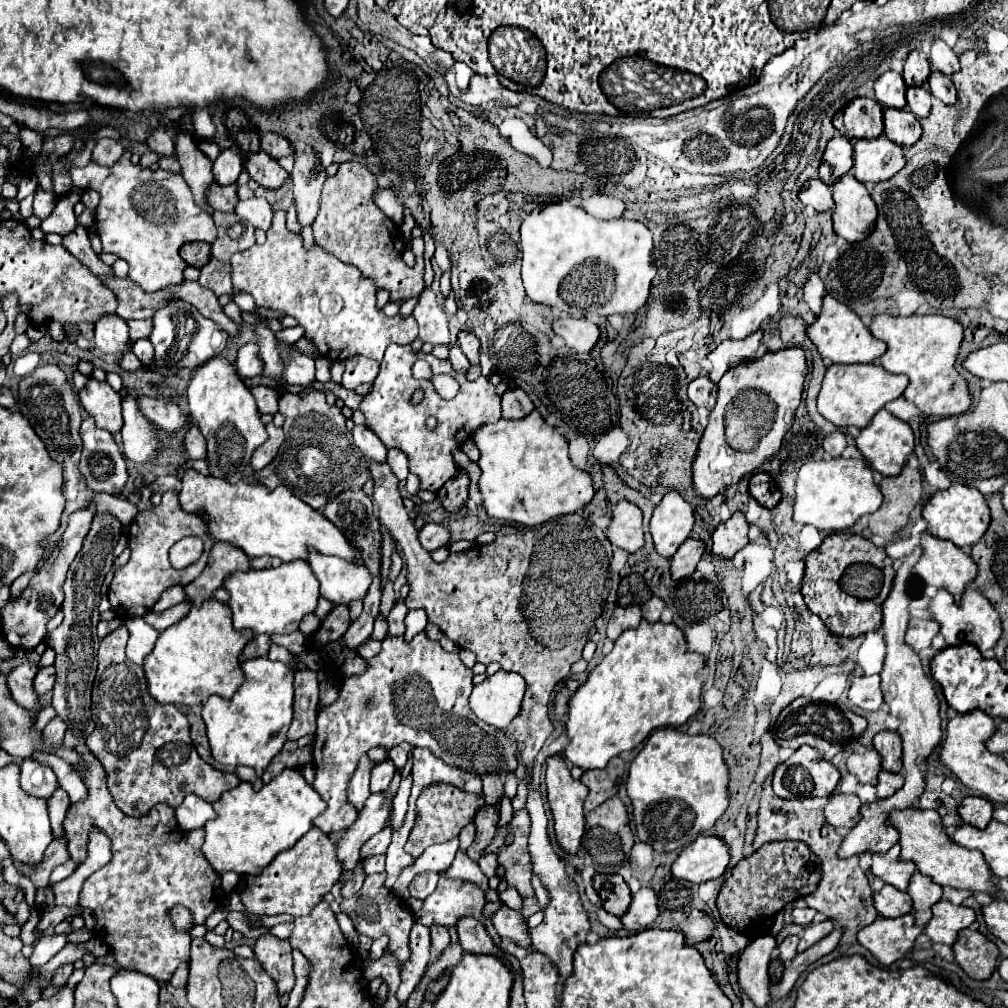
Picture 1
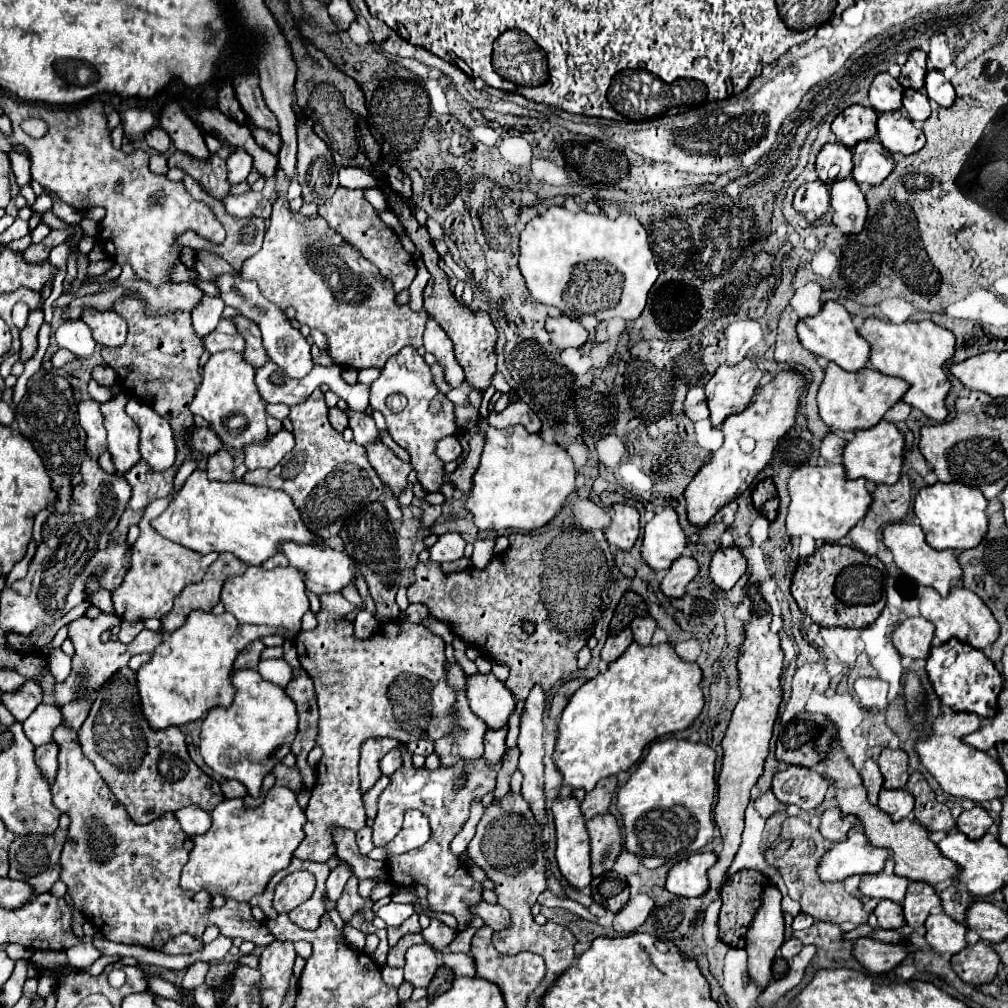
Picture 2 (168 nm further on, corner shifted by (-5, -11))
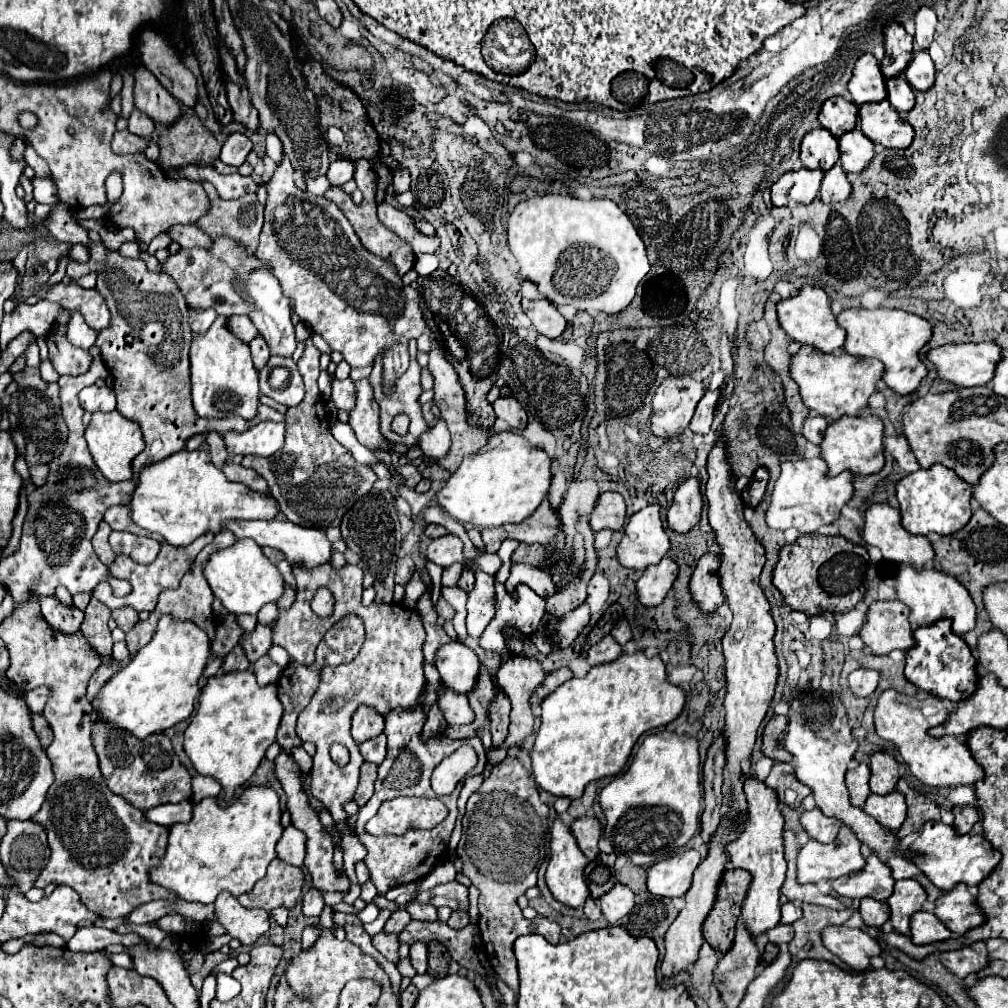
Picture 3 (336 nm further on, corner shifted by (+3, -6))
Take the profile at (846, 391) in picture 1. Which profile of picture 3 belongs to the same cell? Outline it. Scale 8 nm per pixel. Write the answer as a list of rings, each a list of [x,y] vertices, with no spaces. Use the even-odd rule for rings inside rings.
[[[802,346],[800,352],[792,358],[790,366],[792,378],[800,386],[800,396],[804,404],[834,422],[840,416],[860,416],[868,408],[868,398],[878,390],[878,382],[884,378],[884,364],[880,360],[856,358],[844,352],[824,354],[812,346]]]

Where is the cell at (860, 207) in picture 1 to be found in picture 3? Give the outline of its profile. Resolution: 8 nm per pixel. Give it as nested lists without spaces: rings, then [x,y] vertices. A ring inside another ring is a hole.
[[[836,164],[832,170],[828,170],[824,174],[820,198],[822,198],[824,204],[834,204],[834,202],[848,200],[850,194],[852,194],[852,186],[846,180],[846,172],[842,170],[840,164]]]

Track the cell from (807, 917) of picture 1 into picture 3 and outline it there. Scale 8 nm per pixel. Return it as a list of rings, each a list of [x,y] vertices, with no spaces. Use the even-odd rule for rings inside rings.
[[[786,902],[782,906],[782,920],[780,920],[780,924],[792,924],[792,922],[796,922],[800,918],[802,918],[802,908],[798,904]]]

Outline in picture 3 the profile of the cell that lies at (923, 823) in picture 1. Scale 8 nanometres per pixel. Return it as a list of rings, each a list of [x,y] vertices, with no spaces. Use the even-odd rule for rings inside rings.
[[[800,688],[792,700],[792,710],[790,710],[790,722],[788,722],[788,734],[784,740],[784,748],[792,752],[794,756],[794,768],[796,768],[796,778],[812,788],[812,794],[816,798],[818,808],[826,816],[834,816],[842,820],[850,830],[856,834],[856,838],[870,846],[880,860],[886,864],[894,856],[904,856],[906,860],[912,862],[912,852],[910,848],[900,850],[898,848],[898,836],[880,826],[872,816],[868,816],[862,808],[854,806],[850,802],[850,794],[846,790],[844,774],[848,770],[848,764],[858,748],[858,742],[850,734],[848,718],[844,704],[838,698],[824,696],[820,690],[814,688]]]

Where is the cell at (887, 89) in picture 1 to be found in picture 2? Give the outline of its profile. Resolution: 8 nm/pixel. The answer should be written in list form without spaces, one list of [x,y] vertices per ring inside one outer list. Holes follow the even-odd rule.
[[[880,73],[876,75],[876,79],[872,81],[868,99],[874,111],[878,113],[886,113],[886,111],[898,111],[902,109],[902,85],[888,73]]]

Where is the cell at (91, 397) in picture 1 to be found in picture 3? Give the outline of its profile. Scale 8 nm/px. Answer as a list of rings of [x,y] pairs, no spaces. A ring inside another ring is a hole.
[[[118,410],[96,412],[92,414],[92,420],[86,428],[86,440],[96,466],[110,482],[122,482],[132,478],[132,460],[144,450],[140,426],[136,426],[132,420],[126,420]]]

